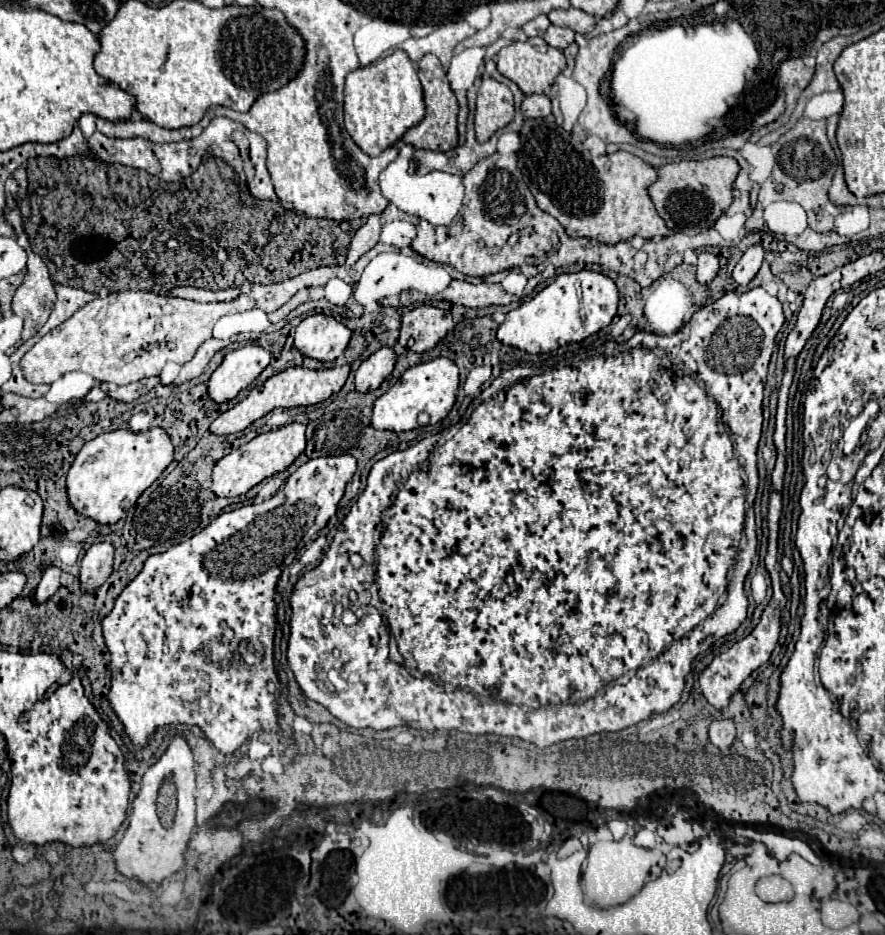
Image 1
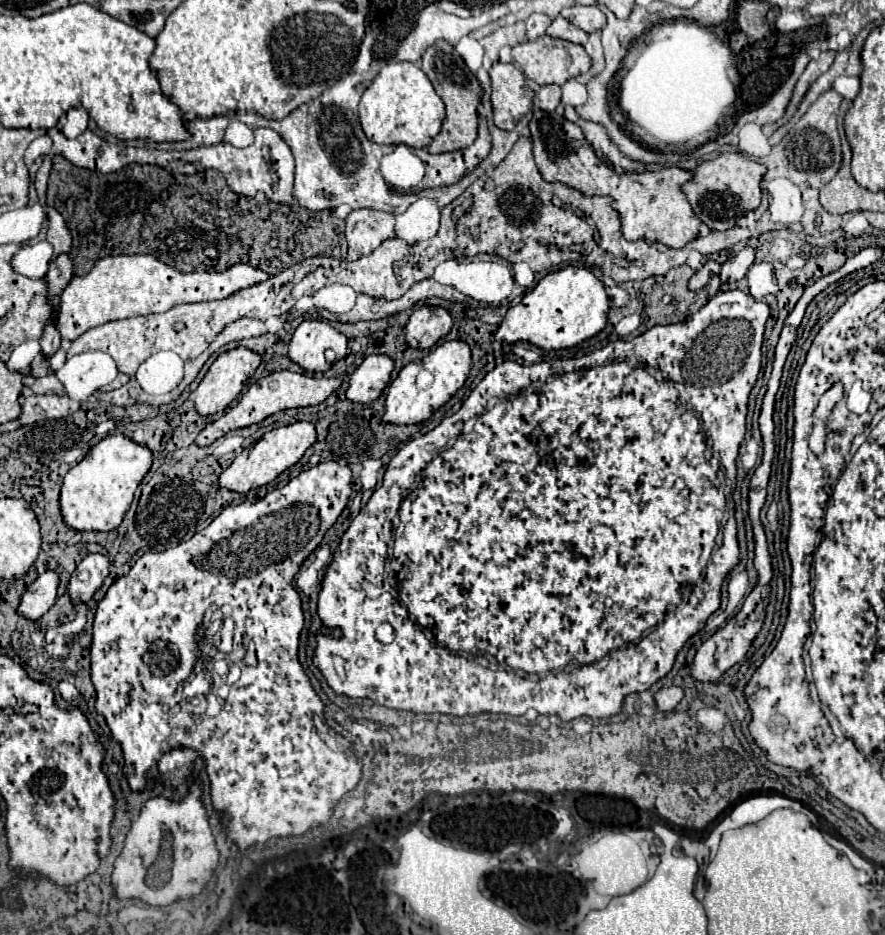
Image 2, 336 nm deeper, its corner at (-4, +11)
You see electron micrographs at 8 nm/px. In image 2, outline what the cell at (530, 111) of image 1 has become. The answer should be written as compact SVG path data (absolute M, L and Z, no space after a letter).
M542 85L534 95L534 105L542 111L554 111L560 103L560 87L558 85Z

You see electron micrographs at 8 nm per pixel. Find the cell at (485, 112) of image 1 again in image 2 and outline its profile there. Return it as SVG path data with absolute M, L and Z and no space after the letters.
M494 63L490 79L494 123L500 129L514 129L516 123L532 109L534 89L530 93L528 79L514 63Z

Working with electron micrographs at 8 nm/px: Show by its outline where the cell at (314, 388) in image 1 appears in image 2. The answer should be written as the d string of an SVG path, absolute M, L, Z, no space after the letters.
M276 371L260 381L256 381L244 395L242 399L238 401L236 407L228 409L220 419L216 419L214 423L208 423L200 435L196 437L196 445L198 447L206 447L206 445L212 445L218 437L226 435L228 431L232 429L244 429L244 427L250 427L250 425L256 425L256 423L262 423L266 417L274 415L274 413L280 413L284 409L292 409L292 407L308 407L308 405L318 405L322 403L324 399L328 399L338 387L340 387L340 379L338 377L308 377L308 375L302 375L302 373L292 373L292 371Z

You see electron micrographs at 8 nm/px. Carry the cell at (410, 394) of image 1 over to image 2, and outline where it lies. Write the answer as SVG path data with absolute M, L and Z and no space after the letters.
M446 341L434 347L424 359L408 363L388 389L384 421L394 425L416 425L426 421L464 385L470 367L472 367L472 355L470 355L470 347L464 341Z

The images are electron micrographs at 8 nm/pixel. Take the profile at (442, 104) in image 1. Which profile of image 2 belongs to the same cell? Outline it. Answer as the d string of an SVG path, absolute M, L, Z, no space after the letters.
M436 41L426 49L422 55L420 69L428 75L432 81L436 93L442 97L446 105L446 117L442 123L442 131L428 147L430 153L446 153L446 151L458 151L474 143L478 137L478 105L482 99L482 87L476 79L476 75L466 67L464 59L456 53L456 49L446 41Z

